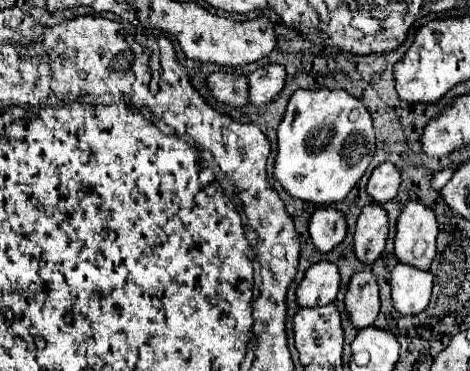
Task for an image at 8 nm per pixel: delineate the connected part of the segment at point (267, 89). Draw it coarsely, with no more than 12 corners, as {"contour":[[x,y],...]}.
{"contour":[[268,64],[248,74],[248,100],[268,104],[284,86],[286,72]]}

